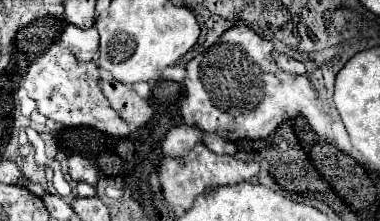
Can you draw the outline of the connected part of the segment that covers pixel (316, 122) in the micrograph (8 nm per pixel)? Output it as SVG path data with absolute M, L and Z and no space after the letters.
M237 25L227 29L215 45L185 65L187 97L181 103L183 121L201 131L215 131L235 142L239 139L262 139L263 133L269 135L269 131L277 129L281 119L305 117L315 133L333 143L331 121L319 105L315 89L297 87L297 77L283 73L273 63L271 49L273 43L261 39L249 27Z

